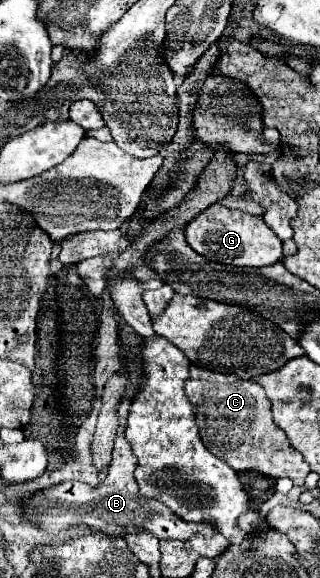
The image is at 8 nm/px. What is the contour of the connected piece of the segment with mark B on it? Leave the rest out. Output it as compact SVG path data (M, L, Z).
M117 429L115 437L115 449L113 449L113 461L109 465L109 473L101 487L89 487L79 481L67 481L61 483L49 491L33 495L27 505L25 513L31 521L39 523L49 533L63 533L69 531L73 525L83 525L85 531L97 531L105 535L117 535L123 537L127 533L137 531L149 531L155 533L157 539L189 539L195 533L201 535L213 535L215 527L209 523L185 523L179 517L171 515L171 511L159 503L157 499L147 499L137 491L137 483L133 479L133 471L137 467L137 459L125 439L125 429Z

